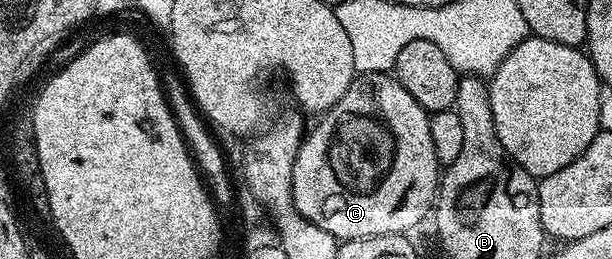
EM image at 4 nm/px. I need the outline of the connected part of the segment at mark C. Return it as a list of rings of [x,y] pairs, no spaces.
[[[362,73],[355,78],[350,88],[340,101],[336,101],[334,107],[326,111],[321,116],[322,119],[314,128],[309,128],[308,134],[303,138],[298,156],[292,169],[292,189],[294,195],[294,208],[300,212],[312,225],[320,225],[328,233],[332,233],[335,239],[351,239],[352,237],[372,237],[373,235],[383,235],[384,233],[403,233],[413,232],[413,227],[421,221],[422,218],[429,216],[432,211],[432,204],[435,202],[438,194],[438,184],[440,182],[440,164],[436,157],[436,149],[432,149],[432,133],[430,132],[430,115],[400,85],[397,79],[386,73]]]

